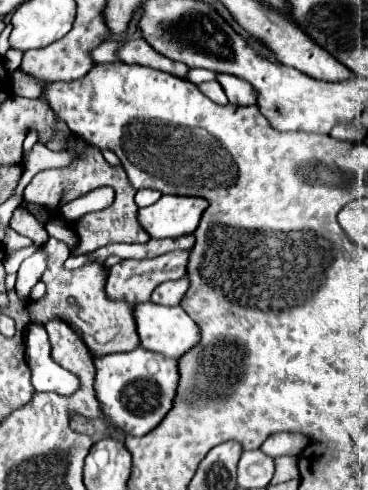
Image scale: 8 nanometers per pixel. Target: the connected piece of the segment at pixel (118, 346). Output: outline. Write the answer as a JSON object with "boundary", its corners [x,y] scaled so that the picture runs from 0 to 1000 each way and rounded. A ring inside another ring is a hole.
{"boundary":[[[133,484],[130,492],[114,500],[114,508],[128,520],[128,545],[114,561],[114,578],[125,582],[125,602],[103,614],[82,614],[82,622],[76,622],[82,655],[98,663],[125,663],[130,655],[147,655],[147,651],[190,659],[196,667],[207,667],[223,680],[223,696],[239,708],[250,729],[283,729],[299,720],[332,720],[332,716],[370,712],[375,680],[364,671],[359,618],[299,614],[288,606],[283,545],[277,541],[234,541],[207,553],[179,553],[168,545],[168,537],[177,537],[193,520],[190,510],[174,494],[147,484]],[[185,606],[207,606],[212,622],[196,627],[185,618]]]}

